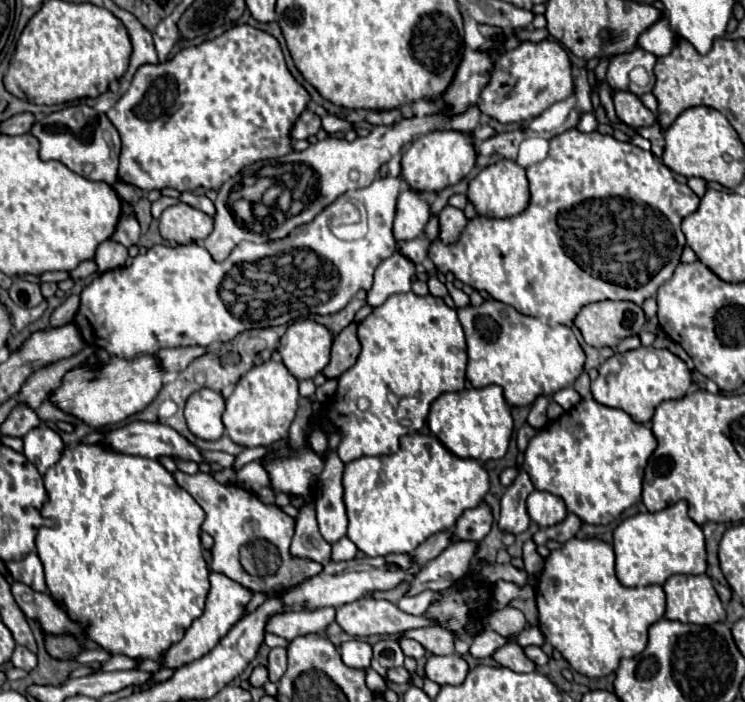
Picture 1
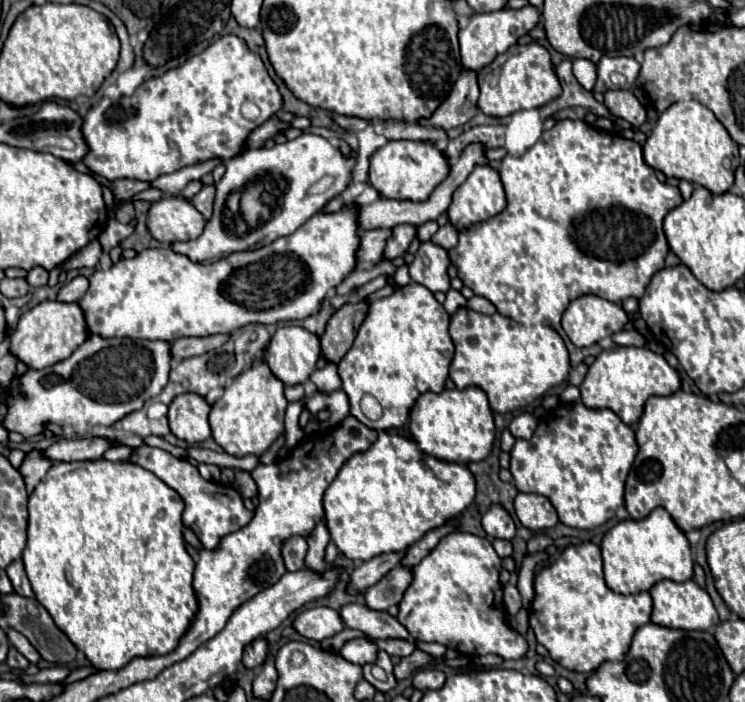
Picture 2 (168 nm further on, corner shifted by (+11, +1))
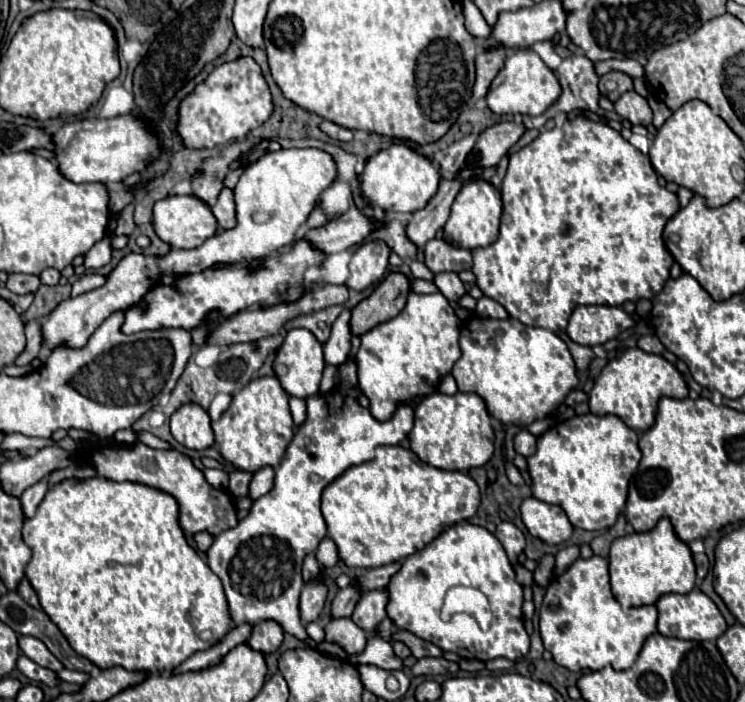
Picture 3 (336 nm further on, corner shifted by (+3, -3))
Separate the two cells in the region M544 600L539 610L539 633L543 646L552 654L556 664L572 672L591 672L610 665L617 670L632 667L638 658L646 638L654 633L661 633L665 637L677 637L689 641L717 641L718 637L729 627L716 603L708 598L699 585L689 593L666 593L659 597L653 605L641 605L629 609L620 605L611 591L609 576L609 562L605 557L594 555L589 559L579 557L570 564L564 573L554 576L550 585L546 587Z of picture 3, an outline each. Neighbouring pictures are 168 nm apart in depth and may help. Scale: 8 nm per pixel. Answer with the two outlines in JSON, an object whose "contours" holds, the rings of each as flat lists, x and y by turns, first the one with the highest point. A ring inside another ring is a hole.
{"contours":[[[594,555,589,559,579,557,564,573,554,576,546,587,544,600,539,610,539,633,543,646,552,654,556,664,572,672,591,672,610,665,617,670,632,667,649,635,657,633,658,611,653,605,641,605,629,609,620,605,611,591,609,562,605,557]],[[699,585,689,593,666,593,655,603,658,611,657,633,665,637,677,637,689,641,717,641,718,637,729,627,716,603,708,598]]]}

